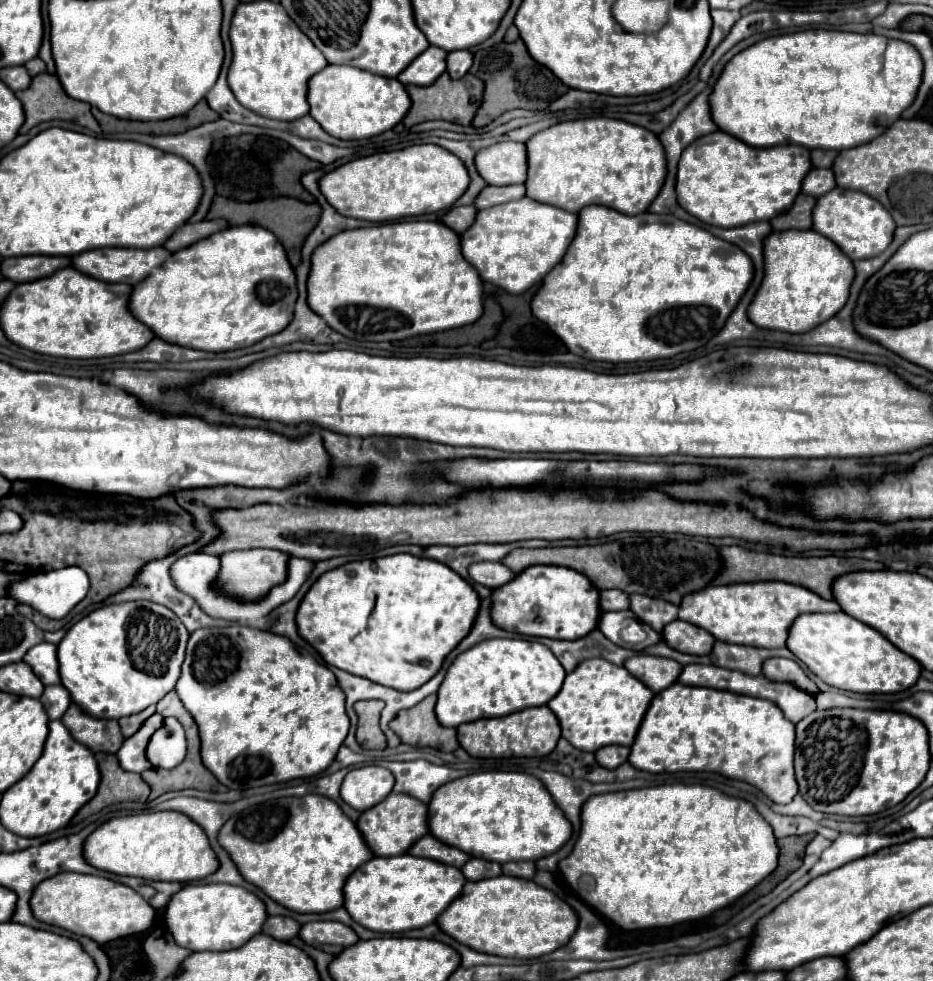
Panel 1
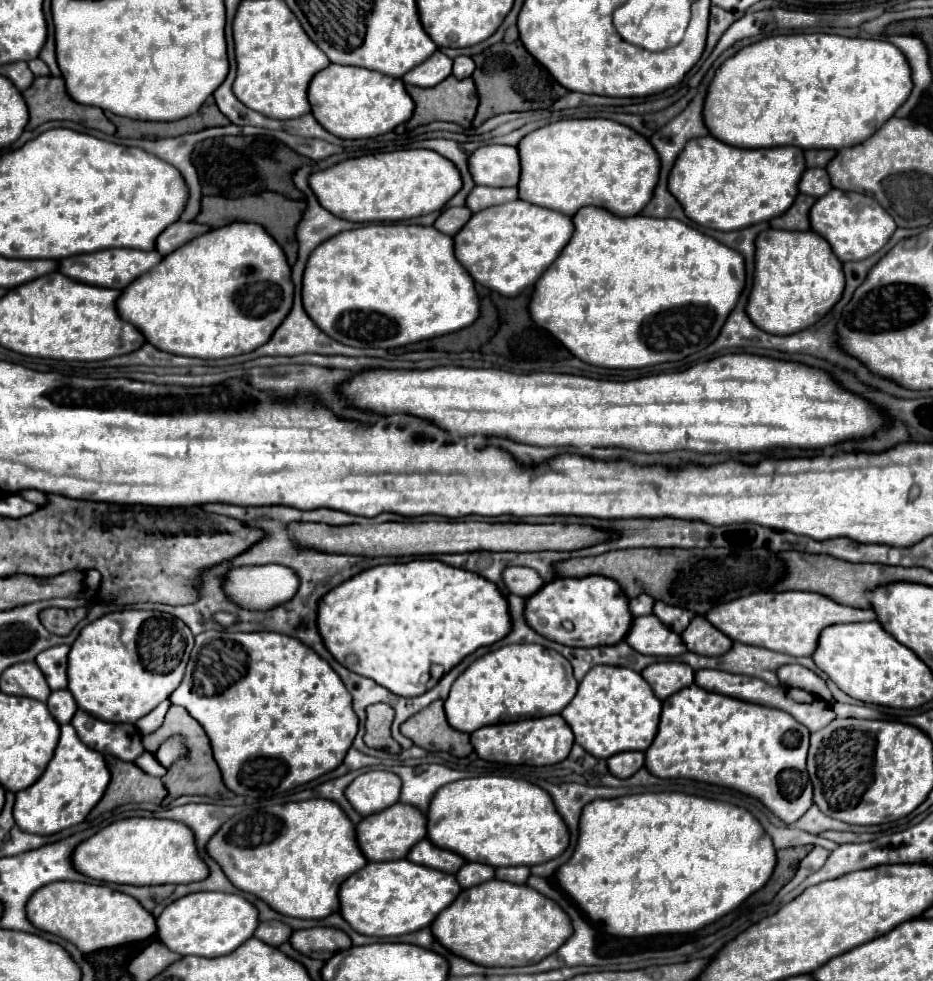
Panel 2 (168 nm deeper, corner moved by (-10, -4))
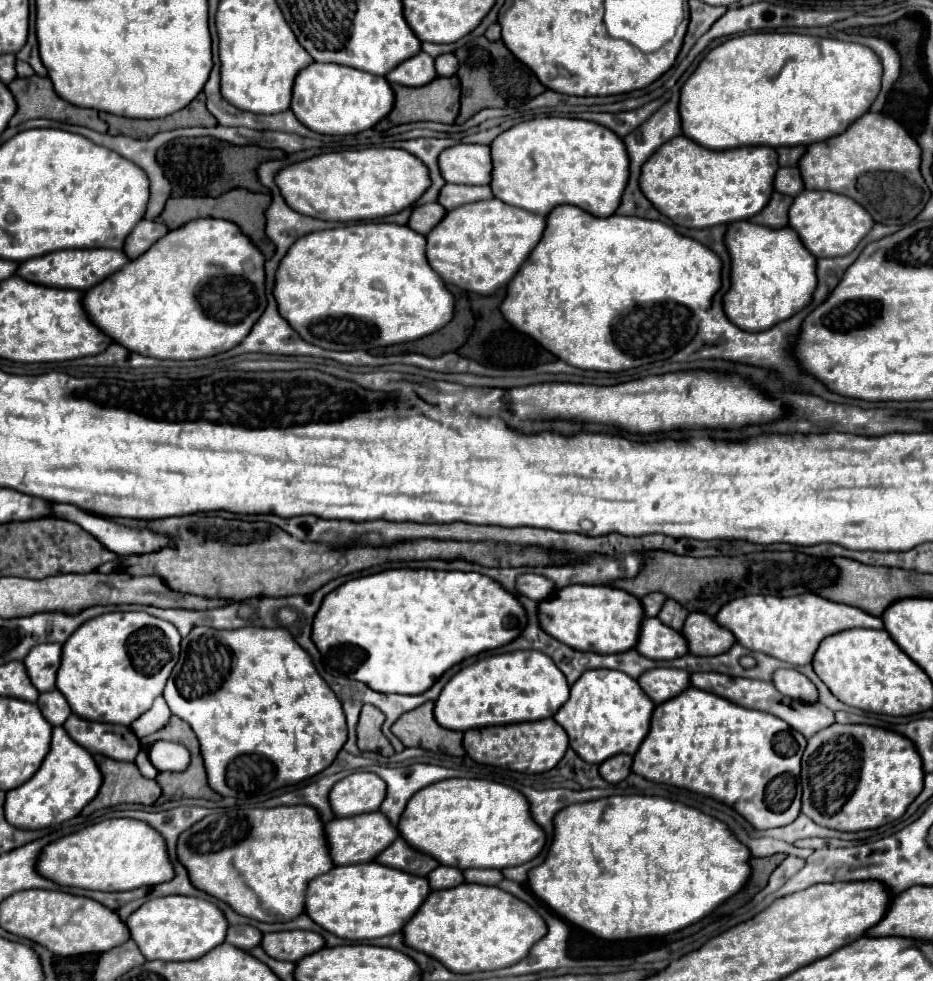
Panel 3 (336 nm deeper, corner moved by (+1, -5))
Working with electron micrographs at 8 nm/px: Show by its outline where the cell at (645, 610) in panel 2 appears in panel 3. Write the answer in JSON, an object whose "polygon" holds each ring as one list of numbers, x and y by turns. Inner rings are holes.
{"polygon":[[653,592,653,594,647,594,645,598,641,598,643,602,643,608,645,608,645,616,657,616,659,614,659,608,663,606,667,598,661,596,661,592]]}

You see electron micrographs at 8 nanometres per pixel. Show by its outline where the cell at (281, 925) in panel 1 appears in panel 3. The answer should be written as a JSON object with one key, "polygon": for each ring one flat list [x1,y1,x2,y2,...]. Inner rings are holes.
{"polygon":[[229,926,225,942,235,948,249,950,261,942,261,932,253,926]]}

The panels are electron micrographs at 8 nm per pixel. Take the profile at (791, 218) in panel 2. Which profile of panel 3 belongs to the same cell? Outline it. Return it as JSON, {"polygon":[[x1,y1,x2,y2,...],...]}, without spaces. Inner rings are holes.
{"polygon":[[773,192,771,198,769,198,769,202,767,202,767,206,757,216,751,216,749,220,755,222,755,224,771,226,771,228,783,228,789,222,787,212,789,212,791,202,793,202,793,198,783,196,779,192]]}

